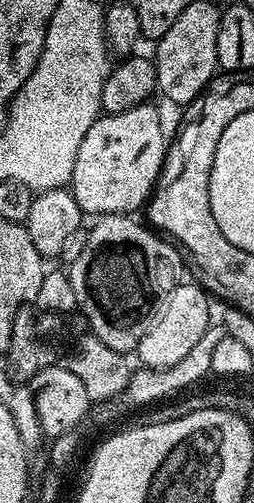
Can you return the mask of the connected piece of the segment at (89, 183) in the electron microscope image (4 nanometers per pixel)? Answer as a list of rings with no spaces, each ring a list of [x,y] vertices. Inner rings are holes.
[[[144,104],[129,108],[129,112],[103,114],[85,132],[81,148],[77,148],[77,164],[69,183],[71,195],[77,200],[84,215],[130,215],[151,198],[163,173],[165,145],[163,122],[154,105]]]

